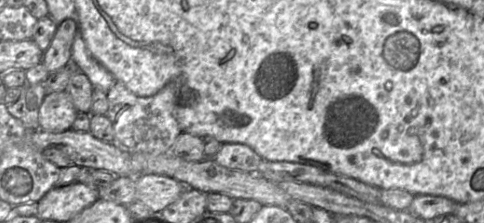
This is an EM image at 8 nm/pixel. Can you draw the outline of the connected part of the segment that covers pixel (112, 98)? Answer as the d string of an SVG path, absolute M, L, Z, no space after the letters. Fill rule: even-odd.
M171 80L153 96L140 97L133 94L121 82L116 81L107 92L106 116L114 129L114 142L128 151L151 154L170 152L181 129L176 119L179 81Z

